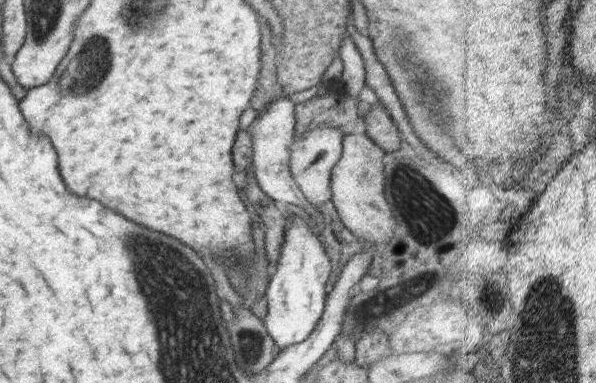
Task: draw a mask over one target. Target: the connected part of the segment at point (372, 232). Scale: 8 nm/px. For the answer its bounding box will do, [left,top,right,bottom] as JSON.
[331,133,396,245]

